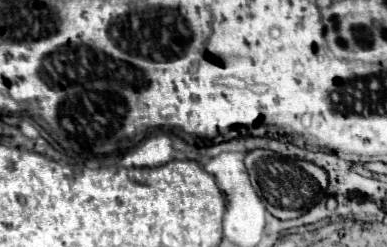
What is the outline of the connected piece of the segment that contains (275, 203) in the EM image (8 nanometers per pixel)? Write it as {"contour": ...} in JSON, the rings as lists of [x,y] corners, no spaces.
{"contour":[[[249,150],[245,154],[245,168],[255,192],[261,196],[267,210],[279,220],[307,214],[319,200],[323,200],[327,190],[327,172],[321,166],[299,158],[285,158],[271,150]]]}

